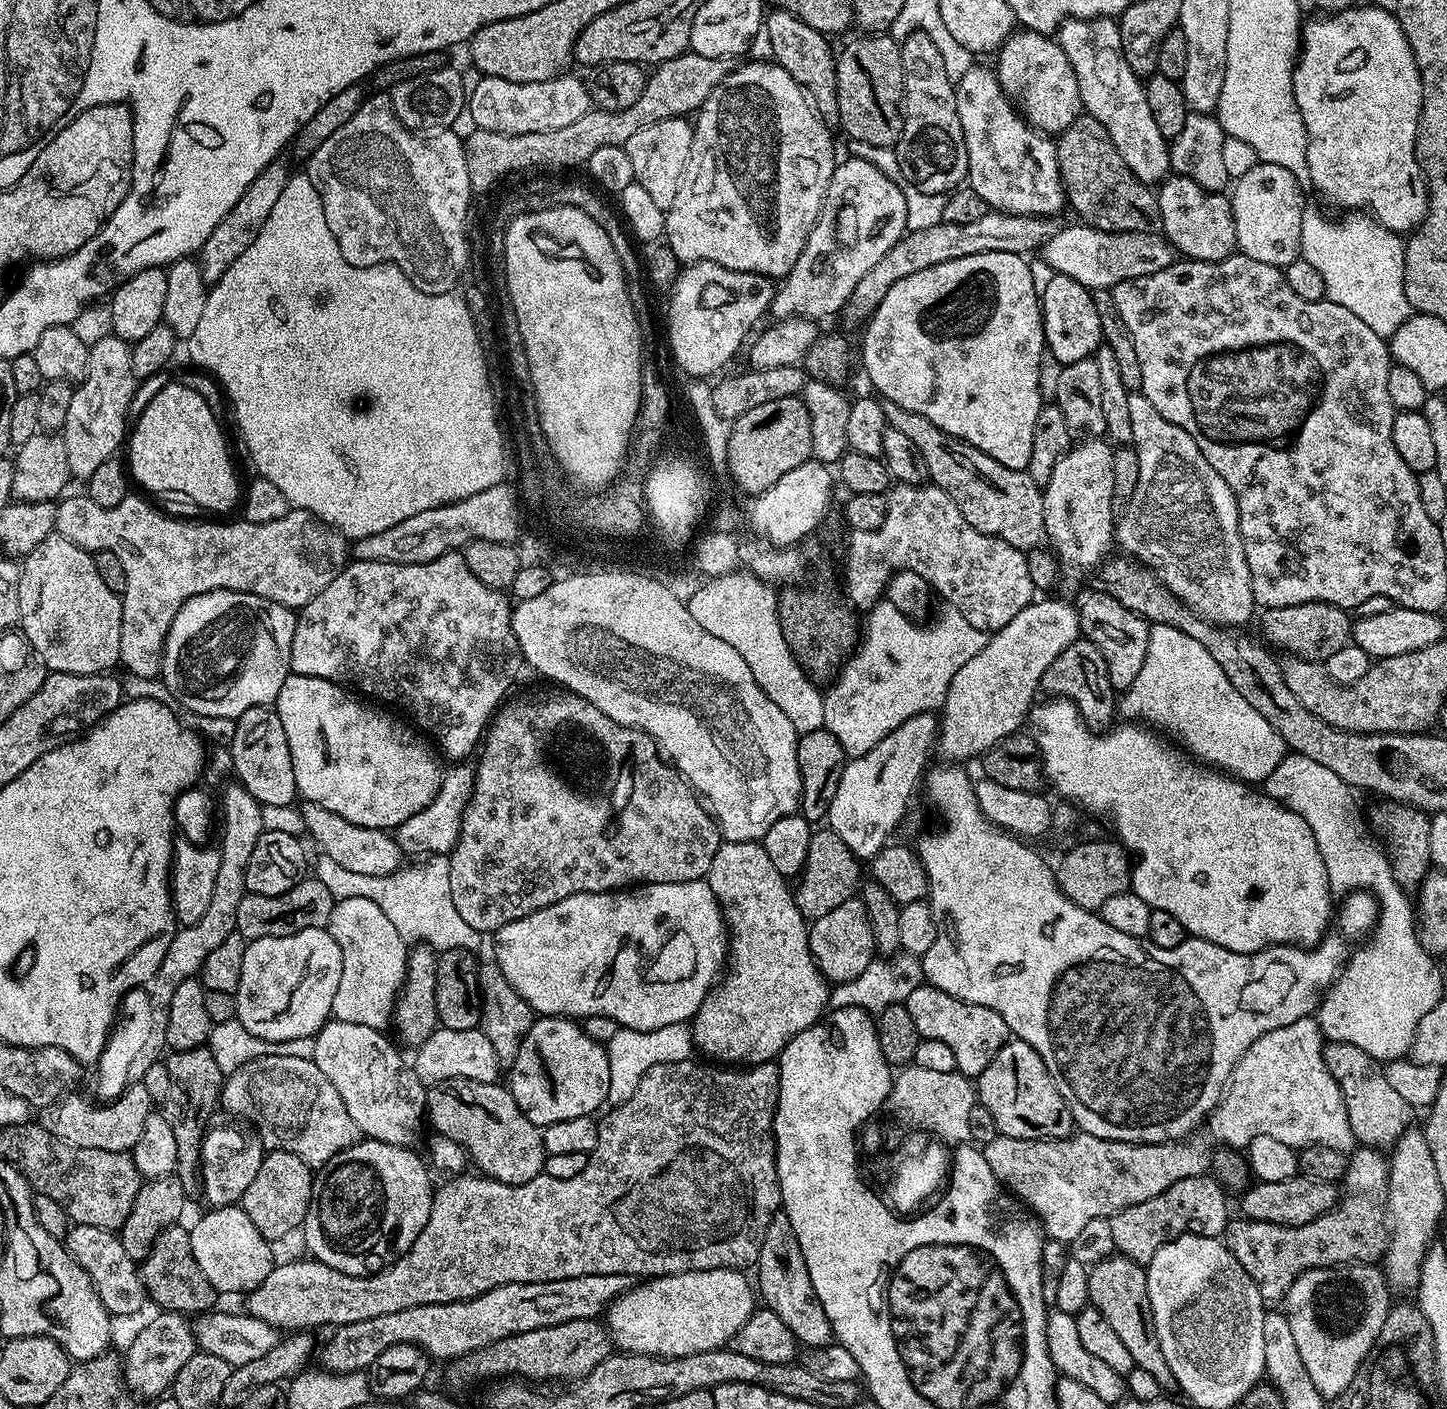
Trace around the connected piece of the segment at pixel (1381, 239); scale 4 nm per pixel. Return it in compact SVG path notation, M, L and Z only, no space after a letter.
M1312 206L1305 207L1302 214L1302 238L1300 239L1300 256L1306 262L1310 262L1310 266L1315 266L1318 269L1318 274L1322 274L1322 282L1326 282L1326 297L1332 300L1338 306L1346 306L1346 310L1350 310L1350 314L1362 318L1362 322L1366 322L1366 326L1370 326L1370 330L1374 330L1374 334L1390 338L1400 327L1407 322L1408 317L1413 315L1414 309L1412 304L1406 298L1406 290L1404 289L1404 245L1405 241L1401 239L1397 233L1390 231L1388 228L1383 228L1380 223L1372 219L1368 214L1348 214L1345 220L1331 220L1328 216L1323 216L1318 209Z

